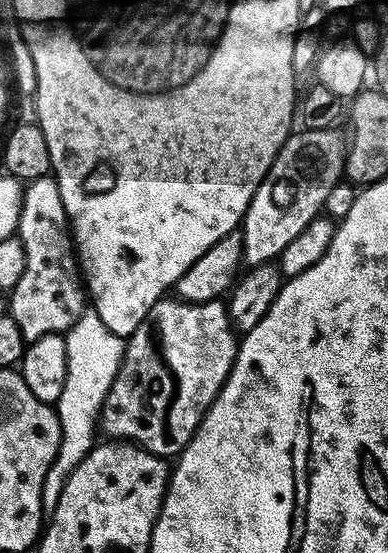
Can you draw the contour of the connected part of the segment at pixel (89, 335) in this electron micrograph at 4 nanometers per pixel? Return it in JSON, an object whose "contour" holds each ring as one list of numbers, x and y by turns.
{"contour":[[87,309,75,321,70,331,64,332,67,349,67,381,63,385,63,393,55,404,55,410,61,426,61,440,55,461,51,461,51,469,47,469,47,477,43,477,43,493,41,494,41,510,51,513,59,501,59,493,63,493,63,485,67,477,87,457,87,453,95,446,93,434,98,434,101,406,119,373,121,359,125,356,126,340,120,339,112,331,110,324,99,317,91,309]]}

